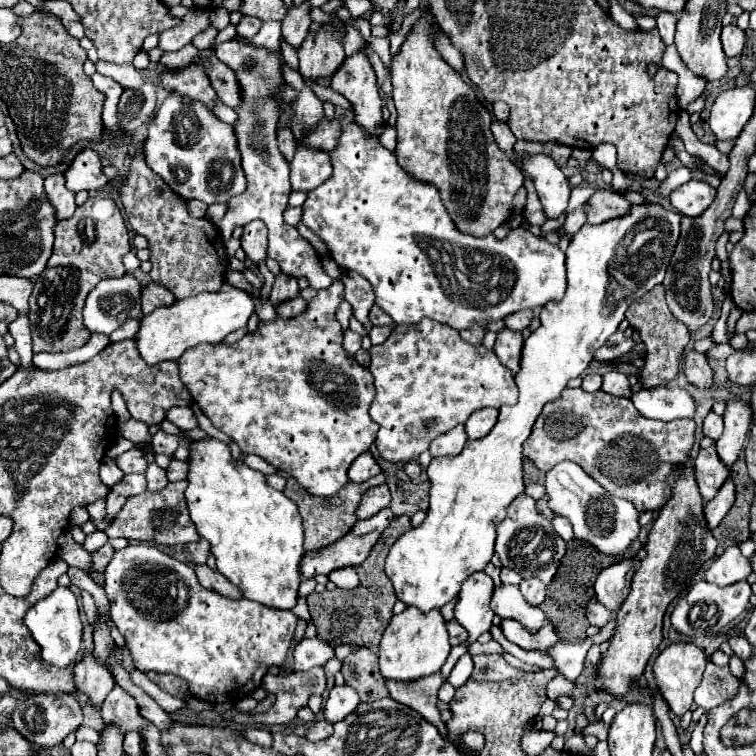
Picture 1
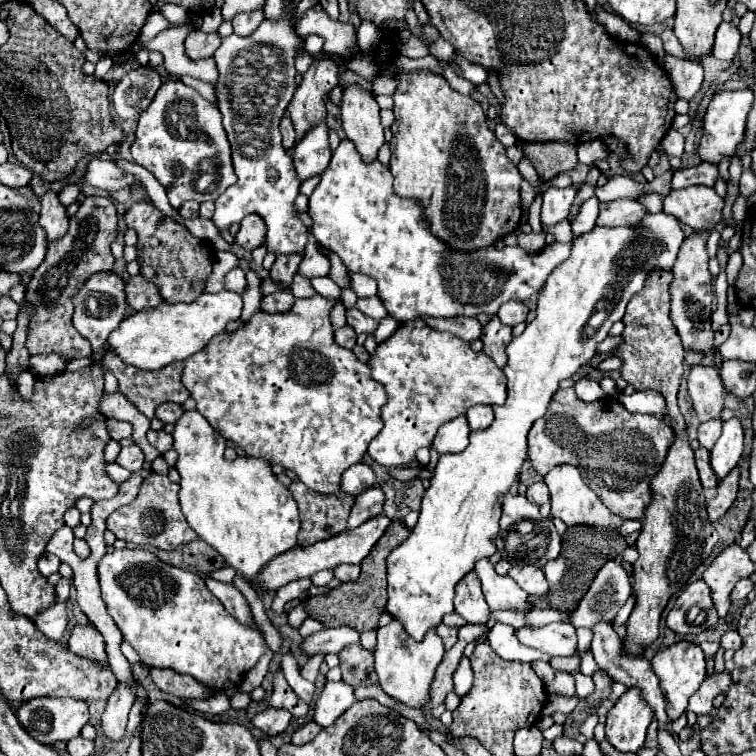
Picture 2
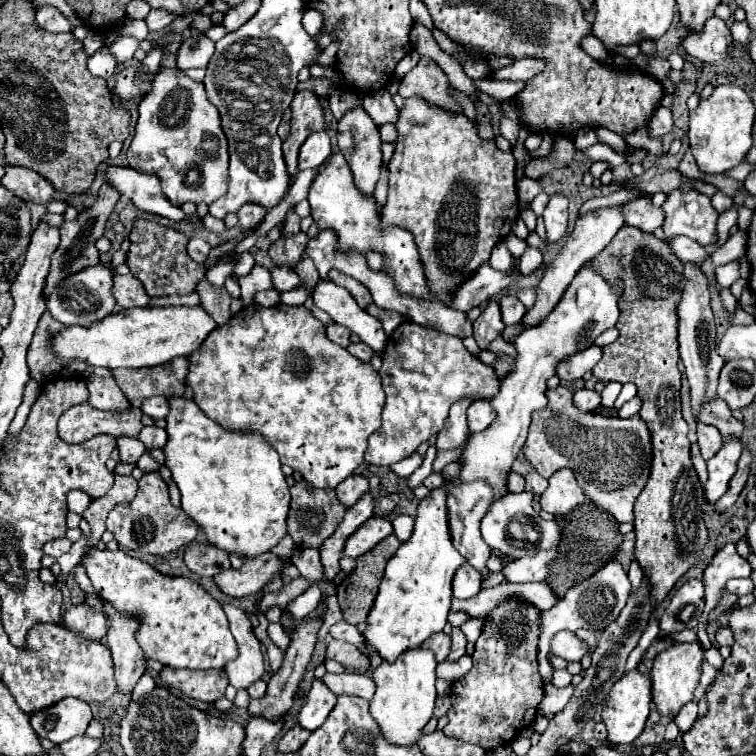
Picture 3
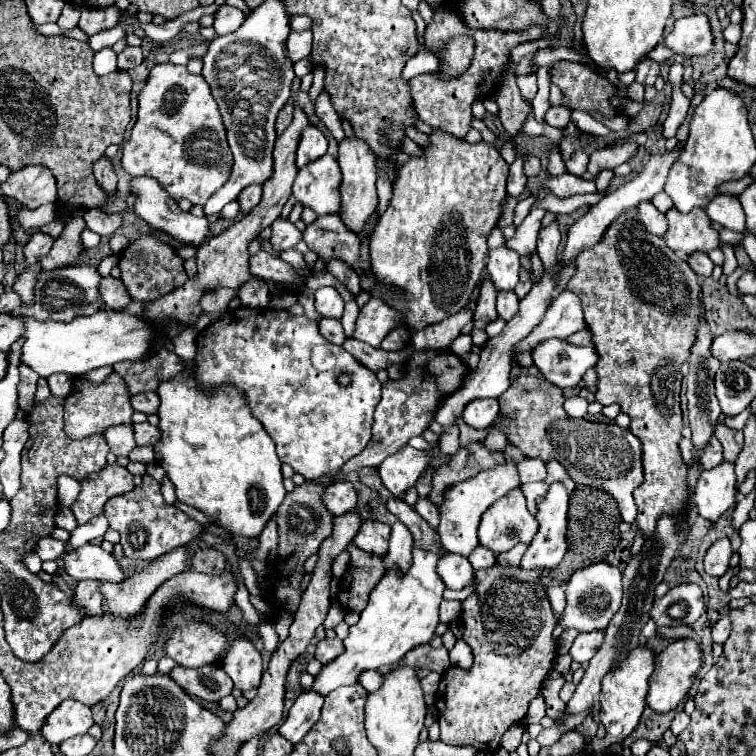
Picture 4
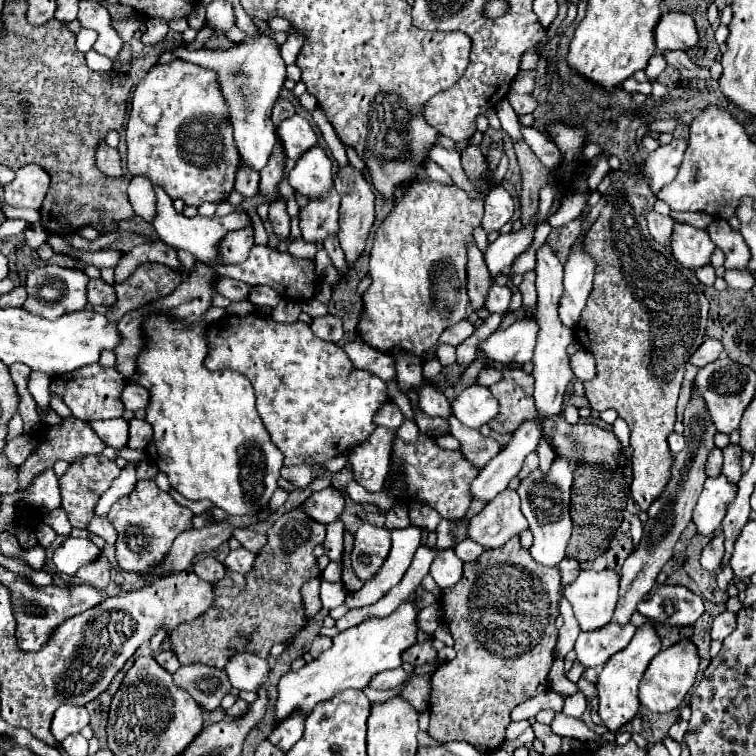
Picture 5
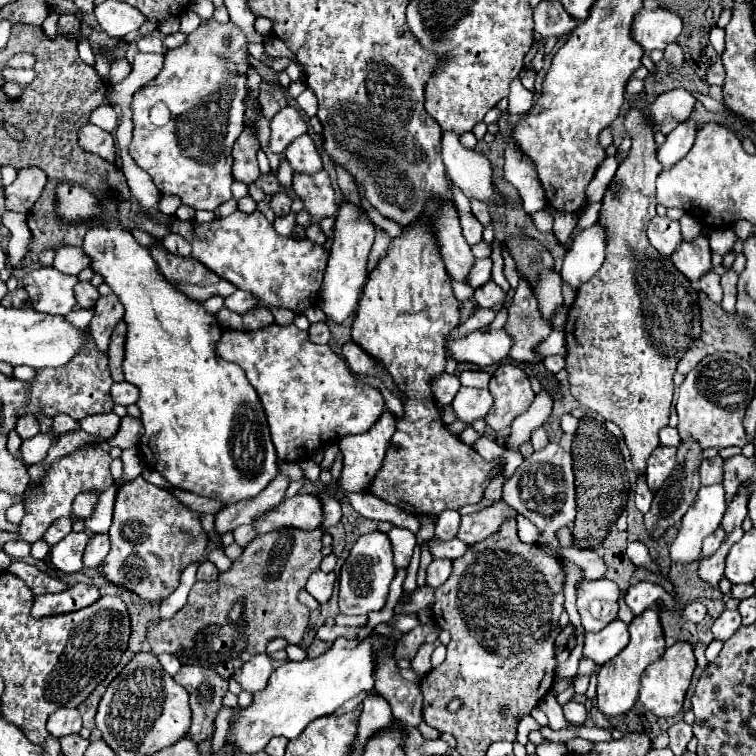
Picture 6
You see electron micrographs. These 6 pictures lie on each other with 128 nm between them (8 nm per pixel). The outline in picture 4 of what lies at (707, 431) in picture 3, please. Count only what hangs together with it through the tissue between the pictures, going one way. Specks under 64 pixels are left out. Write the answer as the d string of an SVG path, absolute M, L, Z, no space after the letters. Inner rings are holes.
M710 436L708 444L702 450L702 468L714 468L722 460L722 444L716 440L716 436Z

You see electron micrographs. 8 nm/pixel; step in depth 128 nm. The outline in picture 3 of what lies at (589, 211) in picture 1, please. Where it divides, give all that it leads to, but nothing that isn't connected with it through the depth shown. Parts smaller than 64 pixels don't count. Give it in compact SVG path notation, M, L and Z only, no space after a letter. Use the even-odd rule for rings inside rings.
M636 198L622 206L624 224L640 228L644 232L656 232L664 224L664 214L656 208L650 198Z

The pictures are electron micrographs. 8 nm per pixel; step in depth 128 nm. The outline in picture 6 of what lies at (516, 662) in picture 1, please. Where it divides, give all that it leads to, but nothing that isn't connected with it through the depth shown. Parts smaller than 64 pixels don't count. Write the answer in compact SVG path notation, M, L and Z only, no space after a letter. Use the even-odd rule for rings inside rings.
M600 578L600 580L584 580L576 590L576 606L582 618L582 626L586 632L600 632L618 614L618 598L620 588L616 582Z

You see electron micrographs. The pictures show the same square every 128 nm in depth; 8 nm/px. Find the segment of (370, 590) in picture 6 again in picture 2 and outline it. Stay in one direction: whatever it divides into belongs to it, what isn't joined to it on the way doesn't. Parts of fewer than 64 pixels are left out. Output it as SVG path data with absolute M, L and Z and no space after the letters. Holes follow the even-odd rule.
M380 514L354 530L344 530L338 536L316 542L308 548L296 546L296 548L292 548L292 552L284 552L284 556L278 556L276 560L272 560L272 564L268 564L268 568L264 568L264 576L260 576L260 580L264 580L264 584L268 584L268 588L278 590L280 586L284 586L292 580L312 578L320 570L334 570L340 564L360 564L370 554L372 546L378 542L378 538L384 534L384 530L390 526L390 522L392 520L388 516Z

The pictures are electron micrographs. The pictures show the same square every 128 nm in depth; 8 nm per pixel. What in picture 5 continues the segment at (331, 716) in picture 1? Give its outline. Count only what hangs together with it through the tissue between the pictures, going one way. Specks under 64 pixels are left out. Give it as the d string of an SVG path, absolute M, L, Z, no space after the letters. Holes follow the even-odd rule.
M292 712L292 716L288 716L286 720L282 720L272 734L268 736L268 740L272 744L276 744L278 748L282 748L284 752L288 752L304 734L304 724L306 724L308 714L304 712Z

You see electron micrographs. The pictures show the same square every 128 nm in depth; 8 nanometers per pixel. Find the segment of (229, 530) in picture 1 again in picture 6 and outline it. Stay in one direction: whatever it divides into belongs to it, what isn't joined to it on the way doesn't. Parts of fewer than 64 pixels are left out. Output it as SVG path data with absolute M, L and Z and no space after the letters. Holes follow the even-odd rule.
M114 220L104 224L100 222L88 230L82 248L92 258L92 270L104 276L106 284L120 298L126 310L124 320L128 324L128 334L122 368L126 382L132 382L140 390L136 404L142 412L140 420L144 424L140 452L146 466L160 472L172 486L214 498L224 506L258 496L276 478L278 456L270 440L262 404L244 370L216 356L214 346L222 332L218 320L208 314L200 302L194 302L172 288L172 284L160 276L148 250Z

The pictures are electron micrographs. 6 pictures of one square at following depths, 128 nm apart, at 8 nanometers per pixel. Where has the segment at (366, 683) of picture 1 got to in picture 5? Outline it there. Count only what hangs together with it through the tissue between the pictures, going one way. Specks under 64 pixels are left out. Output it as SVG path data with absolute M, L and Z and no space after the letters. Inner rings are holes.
M318 636L314 642L312 642L312 648L310 648L310 654L314 658L318 658L324 650L328 650L332 646L332 638L326 638L326 636Z

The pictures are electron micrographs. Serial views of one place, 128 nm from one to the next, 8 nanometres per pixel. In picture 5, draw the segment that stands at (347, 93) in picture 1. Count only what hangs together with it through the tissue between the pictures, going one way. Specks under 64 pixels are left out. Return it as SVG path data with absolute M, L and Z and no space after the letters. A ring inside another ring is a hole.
M344 166L338 170L336 178L334 178L334 188L342 198L342 206L340 206L340 246L346 254L346 260L350 266L354 266L354 262L360 258L360 254L364 252L370 228L374 224L374 190L372 184L364 178L364 174L360 170L356 170L354 166Z

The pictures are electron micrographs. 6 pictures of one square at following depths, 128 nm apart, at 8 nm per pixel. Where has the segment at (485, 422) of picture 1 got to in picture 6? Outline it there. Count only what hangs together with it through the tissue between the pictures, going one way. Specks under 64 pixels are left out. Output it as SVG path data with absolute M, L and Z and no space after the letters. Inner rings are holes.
M462 386L458 390L458 394L454 396L452 408L454 408L458 420L462 420L464 424L472 424L478 418L486 418L492 404L494 404L494 398L488 390Z

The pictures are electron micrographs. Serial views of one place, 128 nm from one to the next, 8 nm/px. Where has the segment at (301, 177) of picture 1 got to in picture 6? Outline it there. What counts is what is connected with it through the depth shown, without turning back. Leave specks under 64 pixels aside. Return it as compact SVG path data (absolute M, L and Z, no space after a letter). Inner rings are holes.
M286 106L270 120L270 130L272 130L270 148L272 148L272 152L282 154L296 138L300 138L308 132L308 124L304 122L304 118L300 116L300 112L296 108Z

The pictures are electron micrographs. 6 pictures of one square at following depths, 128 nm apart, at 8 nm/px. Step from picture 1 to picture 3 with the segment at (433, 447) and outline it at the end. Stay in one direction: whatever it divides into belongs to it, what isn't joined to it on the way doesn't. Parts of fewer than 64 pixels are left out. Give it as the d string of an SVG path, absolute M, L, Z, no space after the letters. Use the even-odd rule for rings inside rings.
M460 400L452 406L452 412L446 420L446 426L437 434L436 447L438 450L452 450L458 448L466 442L468 438L468 424L466 408L468 408L468 400Z

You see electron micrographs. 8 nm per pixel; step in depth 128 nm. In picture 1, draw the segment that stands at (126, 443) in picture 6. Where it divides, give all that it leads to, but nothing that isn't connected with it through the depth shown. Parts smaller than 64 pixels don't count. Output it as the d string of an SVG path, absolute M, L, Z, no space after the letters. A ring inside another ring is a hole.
M160 430L152 438L152 452L154 454L166 454L166 456L172 458L174 452L176 452L176 448L178 448L178 444L180 444L180 440L176 436L166 434L166 432Z

